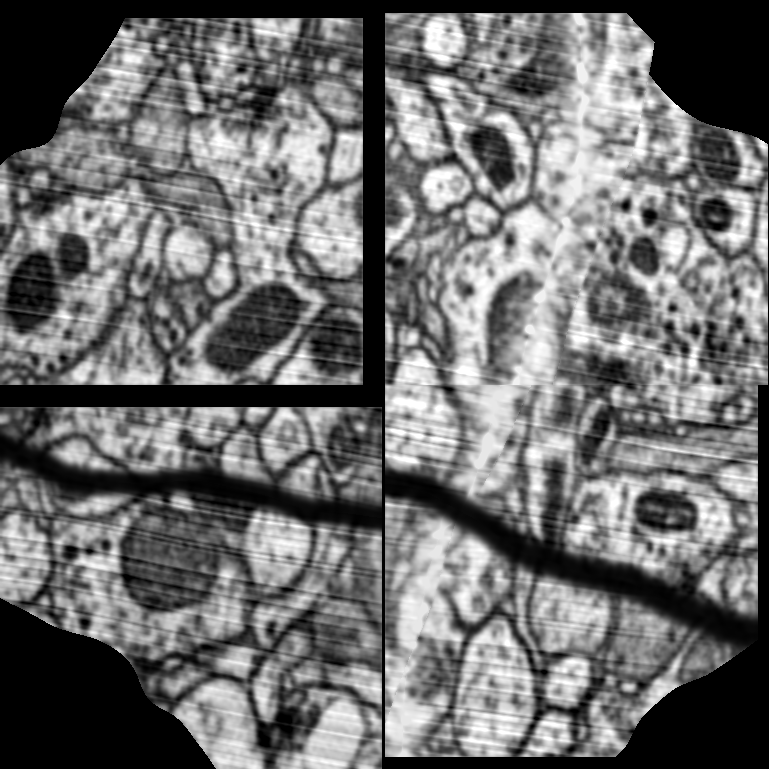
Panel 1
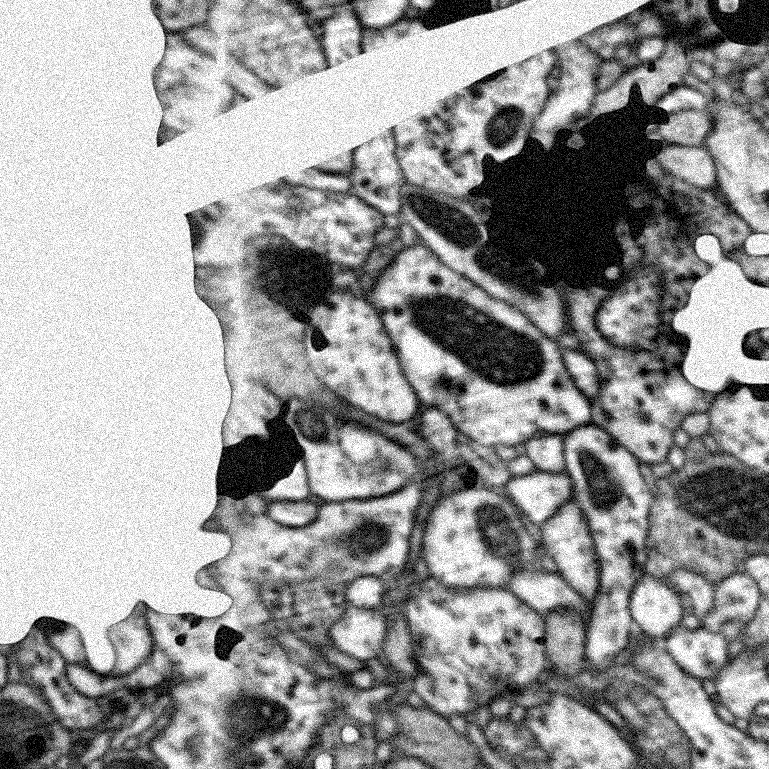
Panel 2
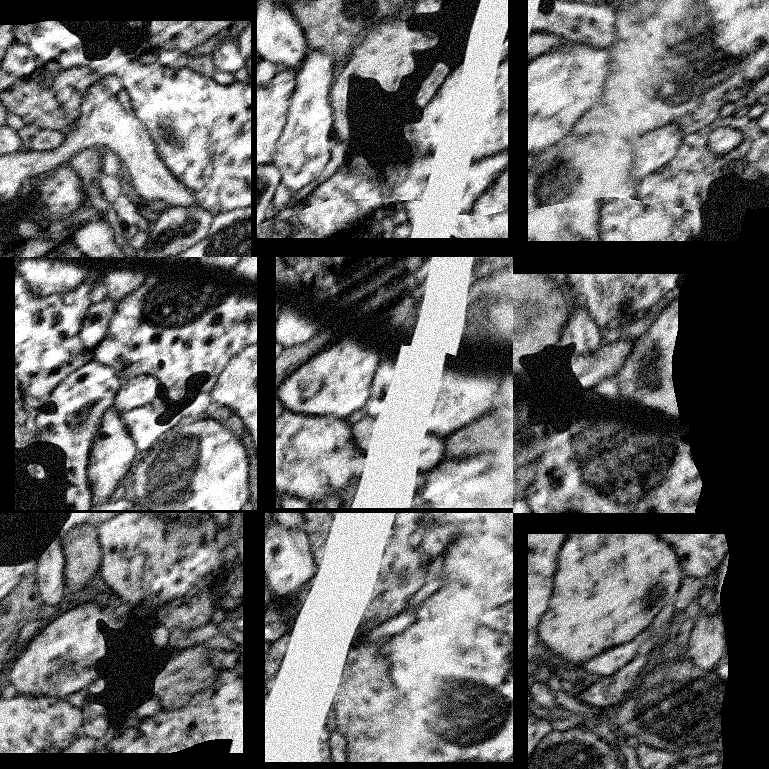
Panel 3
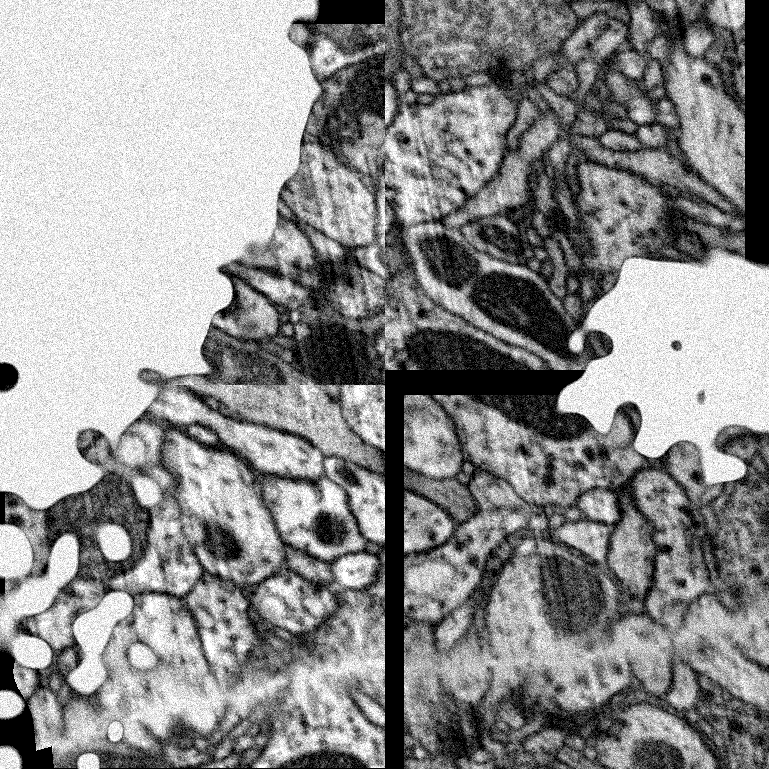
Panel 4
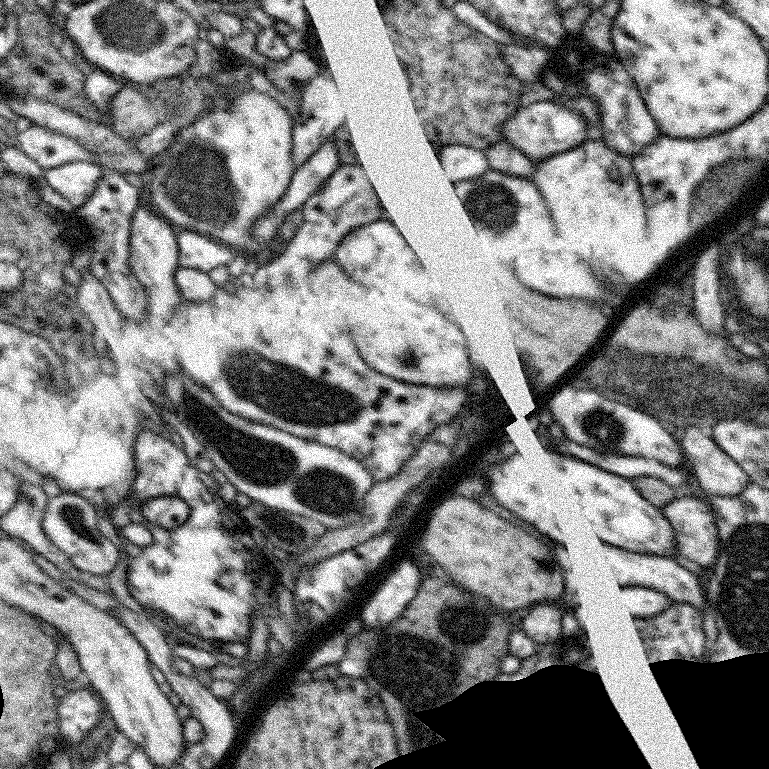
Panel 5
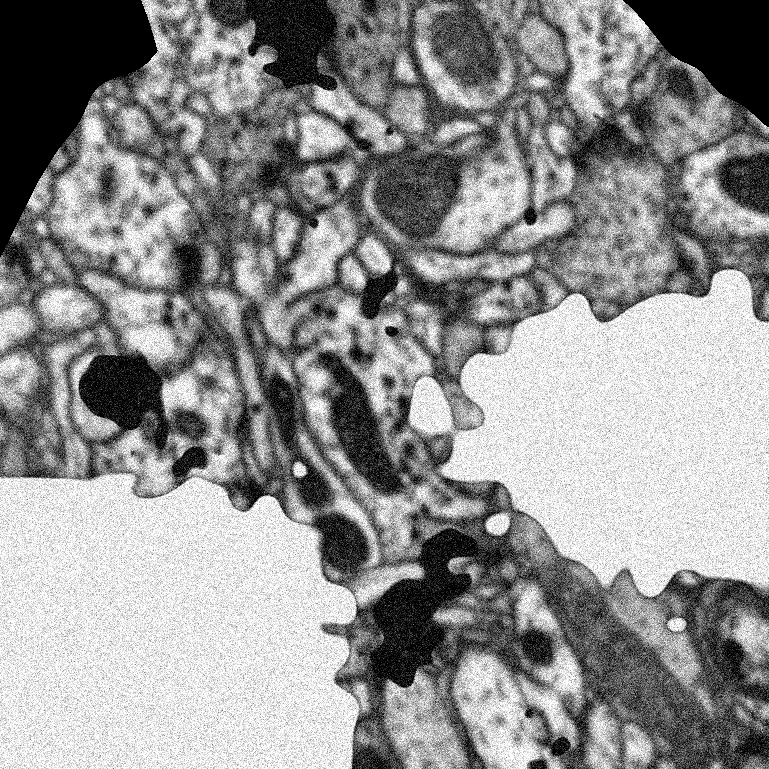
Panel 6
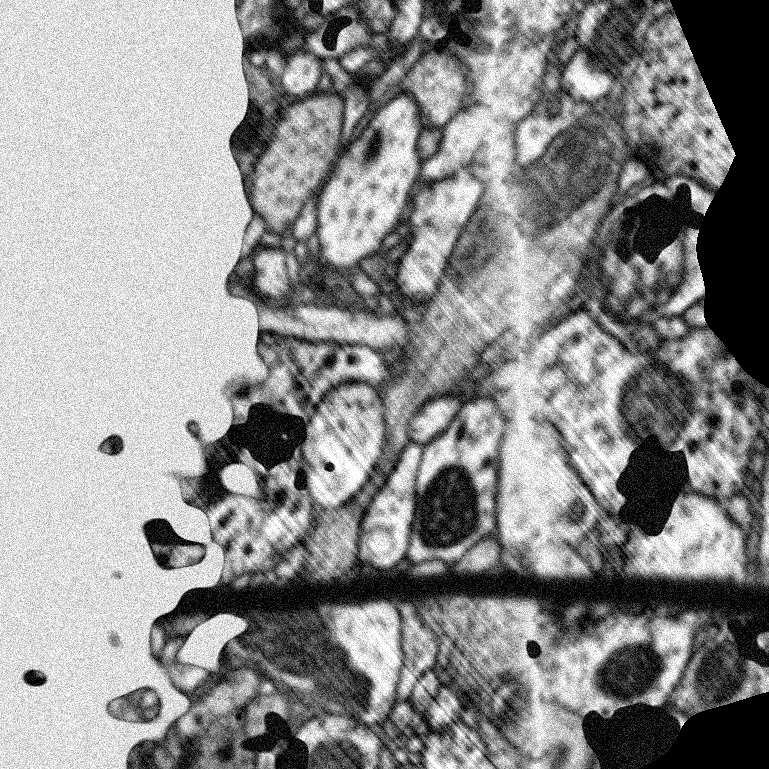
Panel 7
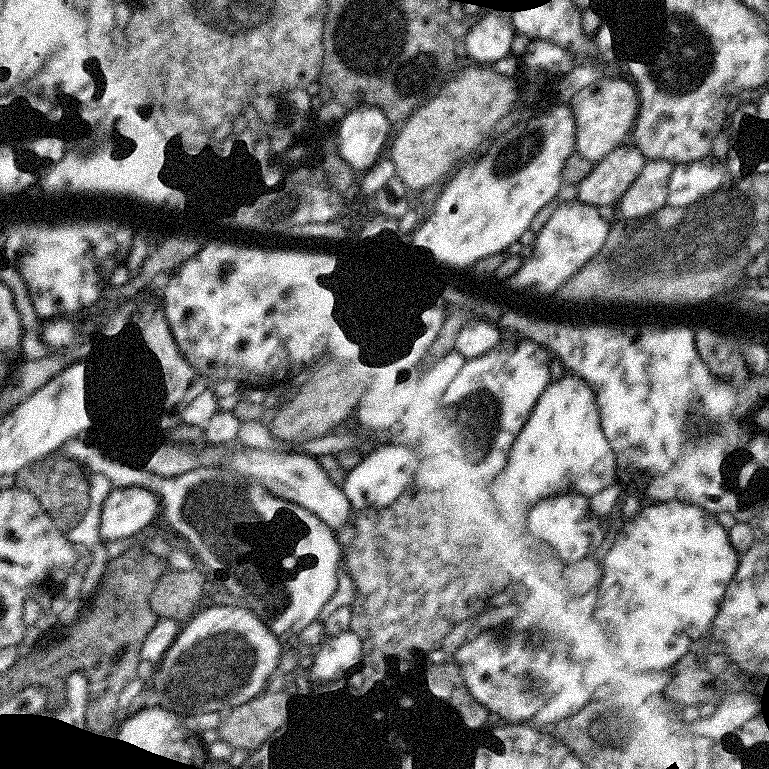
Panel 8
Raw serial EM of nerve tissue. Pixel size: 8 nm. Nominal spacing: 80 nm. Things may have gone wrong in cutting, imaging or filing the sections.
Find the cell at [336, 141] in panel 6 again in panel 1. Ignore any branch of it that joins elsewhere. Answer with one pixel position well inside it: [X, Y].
[444, 40]

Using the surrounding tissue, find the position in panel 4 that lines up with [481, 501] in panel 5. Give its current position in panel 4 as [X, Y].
[333, 243]

